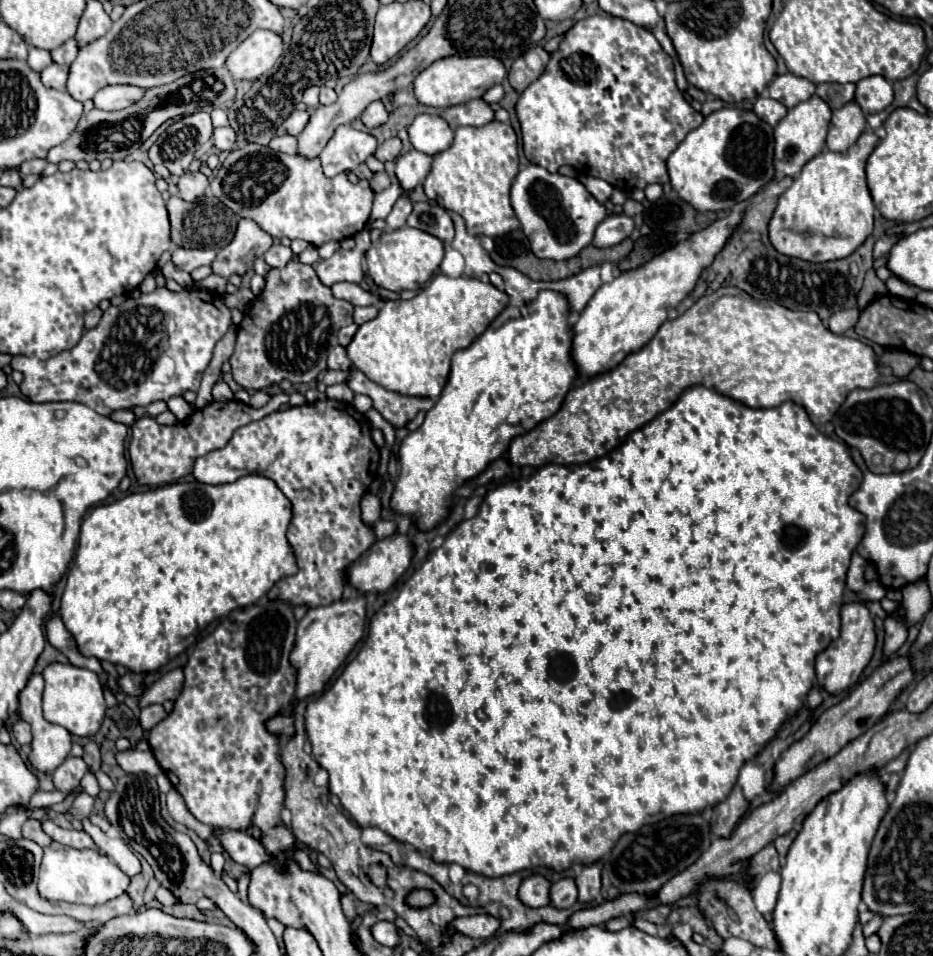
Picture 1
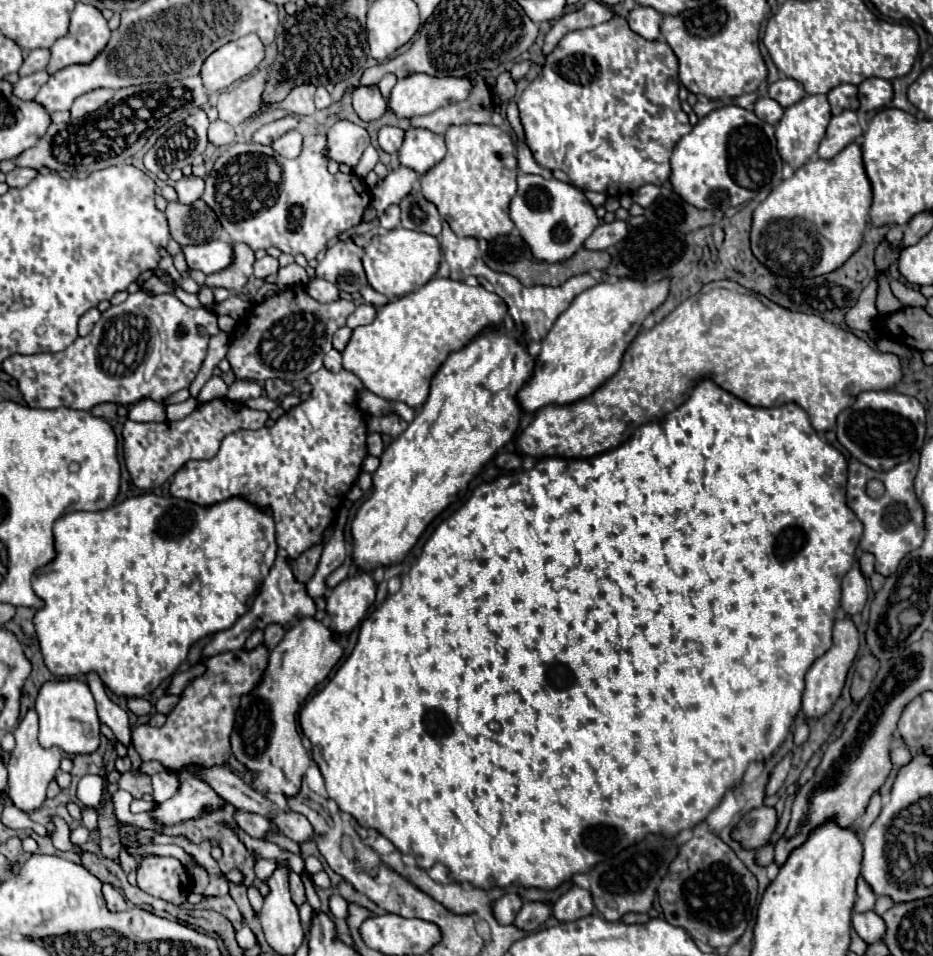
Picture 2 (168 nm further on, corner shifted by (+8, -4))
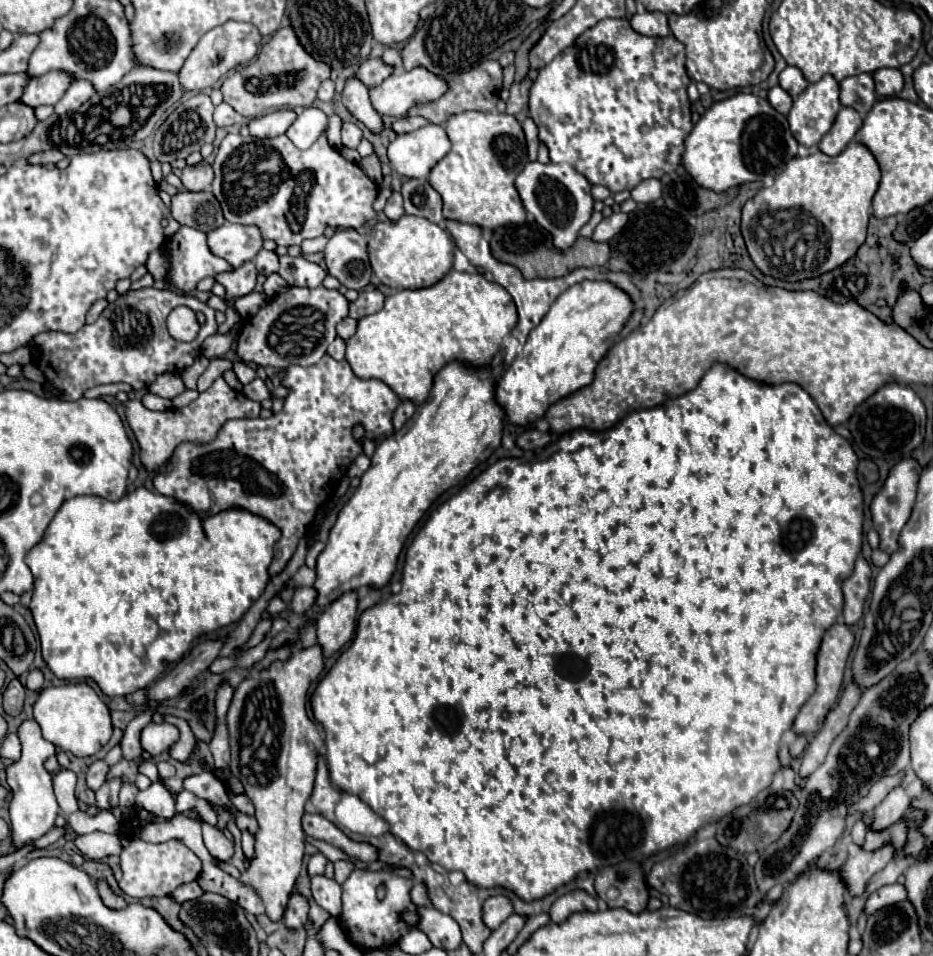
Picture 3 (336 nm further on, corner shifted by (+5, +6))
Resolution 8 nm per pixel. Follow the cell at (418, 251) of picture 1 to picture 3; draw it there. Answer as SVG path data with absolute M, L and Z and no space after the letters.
M421 216L377 222L369 236L369 262L375 276L389 288L425 288L441 280L453 266L453 242L437 224Z

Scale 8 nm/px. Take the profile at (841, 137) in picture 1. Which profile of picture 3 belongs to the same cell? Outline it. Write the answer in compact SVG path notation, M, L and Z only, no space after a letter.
M841 108L831 130L819 142L819 150L829 156L837 156L853 140L853 136L861 128L861 124L863 124L863 120L853 108Z

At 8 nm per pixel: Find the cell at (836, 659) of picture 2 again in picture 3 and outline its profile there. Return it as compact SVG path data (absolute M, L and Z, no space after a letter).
M837 622L833 624L821 642L821 648L817 652L817 690L813 692L813 696L801 706L797 718L795 718L795 732L797 734L807 734L807 732L817 732L823 726L823 720L827 716L827 712L831 710L831 706L837 702L839 690L841 690L841 682L843 682L843 672L845 672L845 664L849 658L849 652L853 648L855 636L851 632L851 628L845 622Z

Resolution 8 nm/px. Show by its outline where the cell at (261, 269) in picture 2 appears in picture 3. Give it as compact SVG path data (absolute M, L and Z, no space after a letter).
M261 250L261 252L255 256L253 262L255 262L257 270L259 270L261 274L265 274L265 276L269 276L269 274L273 274L273 272L279 270L279 258L277 258L277 254L271 252L271 250Z

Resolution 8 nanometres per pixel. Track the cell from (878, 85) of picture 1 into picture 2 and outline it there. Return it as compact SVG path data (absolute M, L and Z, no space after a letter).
M866 78L858 88L860 88L858 98L860 98L860 110L862 112L884 108L894 98L892 82L884 80L884 78Z

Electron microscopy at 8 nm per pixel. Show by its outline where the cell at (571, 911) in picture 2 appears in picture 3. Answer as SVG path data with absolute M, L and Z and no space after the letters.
M573 890L573 892L567 892L563 896L559 896L549 914L551 914L551 922L563 922L567 920L571 914L575 912L581 912L581 910L591 910L595 912L597 910L597 898L593 898L591 894L587 894L585 890Z

